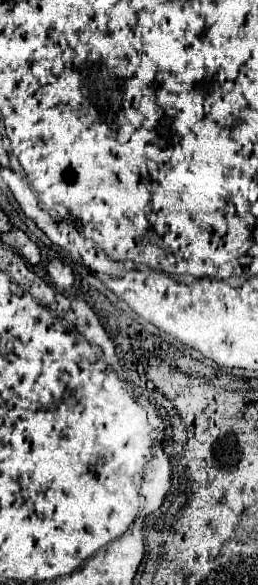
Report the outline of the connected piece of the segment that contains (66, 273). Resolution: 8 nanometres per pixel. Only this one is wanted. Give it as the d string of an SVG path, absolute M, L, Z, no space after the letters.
M51 259L45 265L47 273L51 275L51 281L61 289L67 291L73 285L73 271L69 265L65 265L61 259Z

